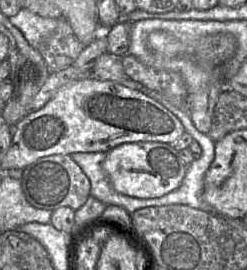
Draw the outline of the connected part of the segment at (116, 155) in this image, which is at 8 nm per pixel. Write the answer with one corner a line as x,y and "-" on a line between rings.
134,142
121,144
107,152
103,170
116,192
139,199
151,199
176,190
185,177
187,166
172,144

